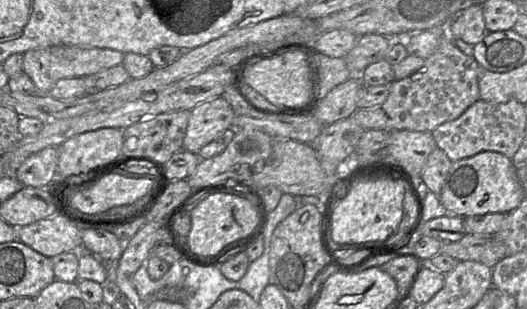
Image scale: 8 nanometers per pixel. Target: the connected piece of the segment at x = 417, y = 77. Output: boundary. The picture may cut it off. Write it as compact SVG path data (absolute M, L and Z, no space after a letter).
M446 35L436 51L425 59L420 70L391 83L389 96L382 104L357 109L352 117L365 130L432 132L440 124L458 118L480 99L479 76L478 62L458 49Z

